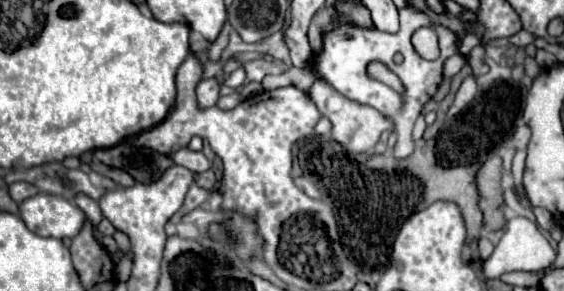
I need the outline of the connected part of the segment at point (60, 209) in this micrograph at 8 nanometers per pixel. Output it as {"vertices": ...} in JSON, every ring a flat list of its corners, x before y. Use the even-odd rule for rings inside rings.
{"vertices":[[37,193,19,203,19,215,25,225,41,237,75,237,85,221,85,213,63,197]]}

